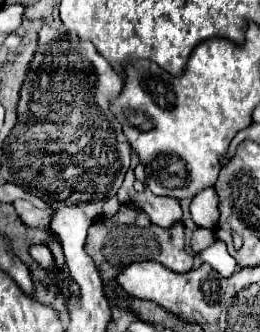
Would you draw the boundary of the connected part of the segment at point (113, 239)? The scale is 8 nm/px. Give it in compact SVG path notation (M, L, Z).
M119 208L119 212L105 220L99 218L91 228L87 236L87 254L93 258L97 264L97 270L105 280L115 280L121 268L133 264L133 262L143 262L143 260L163 260L163 262L175 262L181 260L185 262L185 272L193 268L193 256L185 250L185 224L179 220L171 228L161 228L153 224L143 212L139 210L129 210L129 208Z

